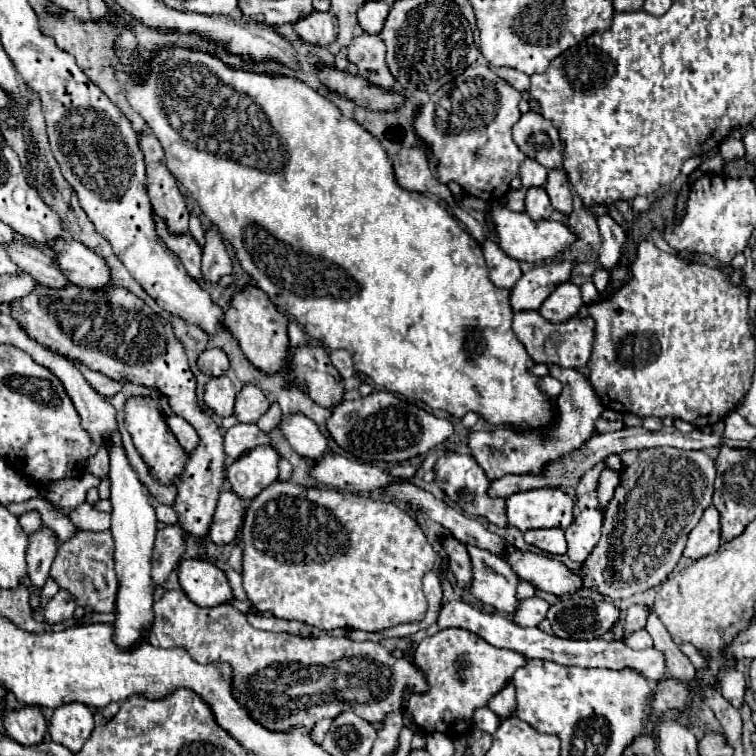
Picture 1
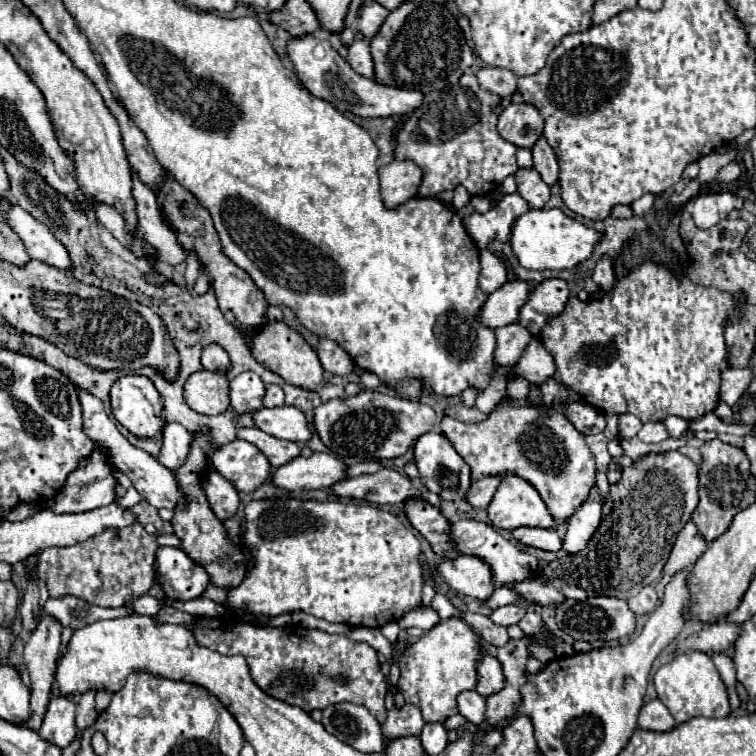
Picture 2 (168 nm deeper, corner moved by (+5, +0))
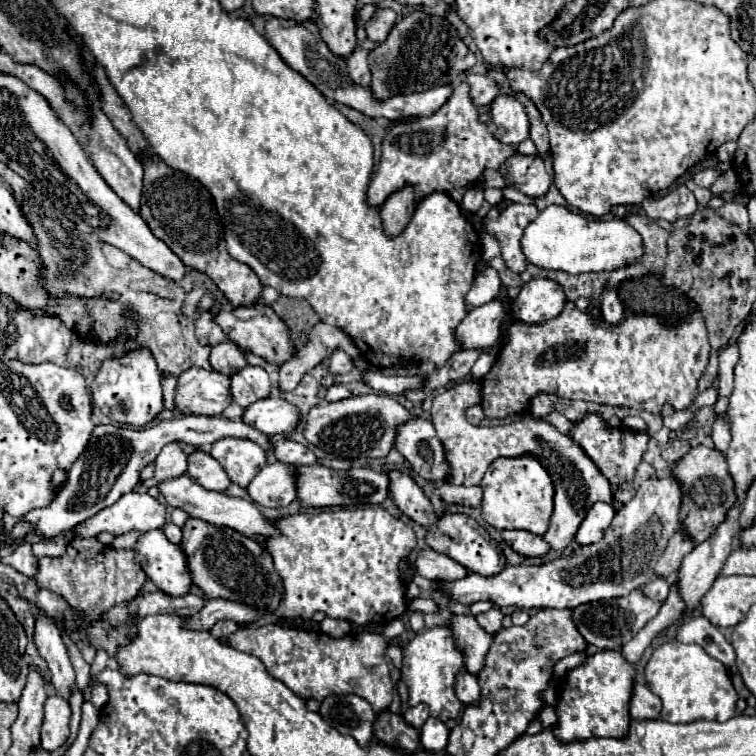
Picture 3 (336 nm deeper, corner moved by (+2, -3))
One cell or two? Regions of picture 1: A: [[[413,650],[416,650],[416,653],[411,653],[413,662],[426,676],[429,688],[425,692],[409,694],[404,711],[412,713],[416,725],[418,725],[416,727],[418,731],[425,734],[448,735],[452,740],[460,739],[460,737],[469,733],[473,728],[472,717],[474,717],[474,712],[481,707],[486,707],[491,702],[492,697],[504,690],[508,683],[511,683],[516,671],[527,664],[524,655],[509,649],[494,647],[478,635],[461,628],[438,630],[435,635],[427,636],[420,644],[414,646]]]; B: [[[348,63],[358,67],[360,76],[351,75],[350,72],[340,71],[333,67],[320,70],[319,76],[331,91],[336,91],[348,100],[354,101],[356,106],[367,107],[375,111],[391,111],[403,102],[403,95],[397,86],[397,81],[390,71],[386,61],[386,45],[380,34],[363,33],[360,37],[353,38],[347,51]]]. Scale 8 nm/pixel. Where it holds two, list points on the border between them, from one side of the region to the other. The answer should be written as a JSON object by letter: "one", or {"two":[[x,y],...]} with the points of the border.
{"A":"one","B":{"two":[[360,76],[381,90],[398,90]]}}

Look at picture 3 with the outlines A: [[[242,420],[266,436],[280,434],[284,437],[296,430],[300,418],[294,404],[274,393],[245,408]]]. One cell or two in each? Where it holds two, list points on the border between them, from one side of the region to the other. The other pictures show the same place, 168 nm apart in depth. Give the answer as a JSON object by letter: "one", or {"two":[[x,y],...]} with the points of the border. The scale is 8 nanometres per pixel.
{"A":"one"}

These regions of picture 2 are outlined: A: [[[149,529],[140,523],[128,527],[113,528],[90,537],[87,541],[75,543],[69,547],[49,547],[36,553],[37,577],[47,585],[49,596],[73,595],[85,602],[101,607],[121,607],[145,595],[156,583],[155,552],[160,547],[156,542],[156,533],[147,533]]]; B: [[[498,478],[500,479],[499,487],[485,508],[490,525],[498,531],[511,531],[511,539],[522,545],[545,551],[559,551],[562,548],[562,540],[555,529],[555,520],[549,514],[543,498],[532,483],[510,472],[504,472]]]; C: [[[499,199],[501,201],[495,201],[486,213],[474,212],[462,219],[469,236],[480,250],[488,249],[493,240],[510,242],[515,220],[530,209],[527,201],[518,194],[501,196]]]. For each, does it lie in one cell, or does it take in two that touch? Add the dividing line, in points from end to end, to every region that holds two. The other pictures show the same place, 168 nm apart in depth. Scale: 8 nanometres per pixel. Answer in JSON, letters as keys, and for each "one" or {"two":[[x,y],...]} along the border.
{"A":"one","B":{"two":[[554,528],[517,526],[511,531]]},"C":"one"}

